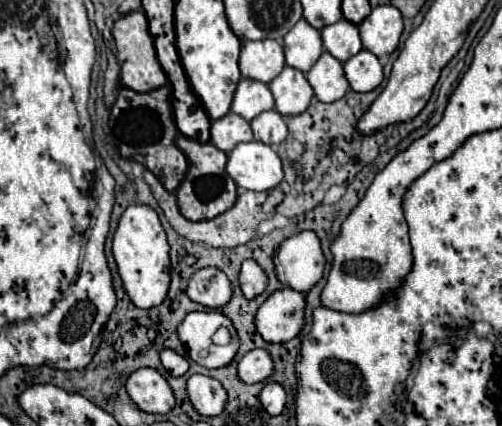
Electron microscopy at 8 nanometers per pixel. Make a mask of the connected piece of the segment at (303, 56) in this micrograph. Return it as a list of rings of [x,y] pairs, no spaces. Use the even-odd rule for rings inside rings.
[[[301,19],[283,37],[283,49],[285,49],[287,65],[307,73],[323,53],[321,33],[317,29],[313,29],[305,19]]]

